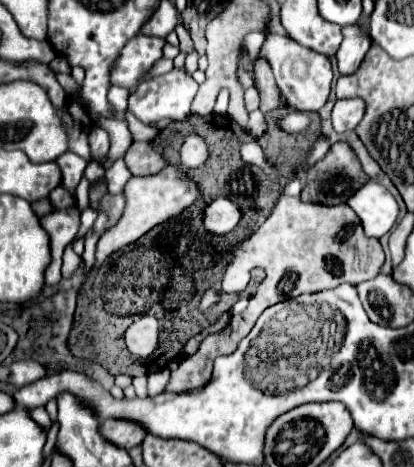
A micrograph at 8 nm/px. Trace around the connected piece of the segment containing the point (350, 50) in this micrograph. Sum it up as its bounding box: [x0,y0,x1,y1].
[336,24,372,76]

